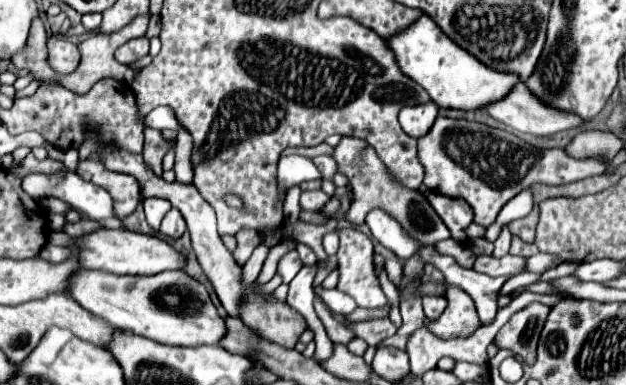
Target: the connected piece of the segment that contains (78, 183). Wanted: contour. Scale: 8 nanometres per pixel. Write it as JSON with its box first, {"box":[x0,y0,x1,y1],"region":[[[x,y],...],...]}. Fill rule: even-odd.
{"box":[22,169,114,219],"region":[[[60,169],[54,175],[26,175],[22,187],[30,197],[58,197],[84,213],[88,219],[114,217],[114,201],[110,193],[98,185],[80,179],[68,169]]]}

